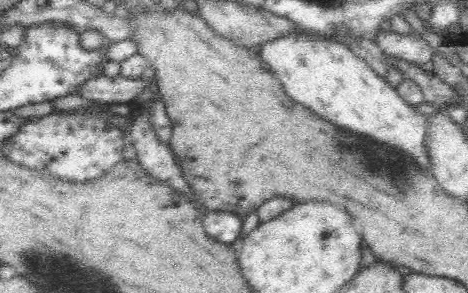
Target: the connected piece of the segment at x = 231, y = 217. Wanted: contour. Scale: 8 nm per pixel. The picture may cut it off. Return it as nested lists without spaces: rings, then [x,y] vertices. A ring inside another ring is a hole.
[[[208,211],[203,228],[216,241],[231,244],[240,237],[244,217],[222,211]]]

